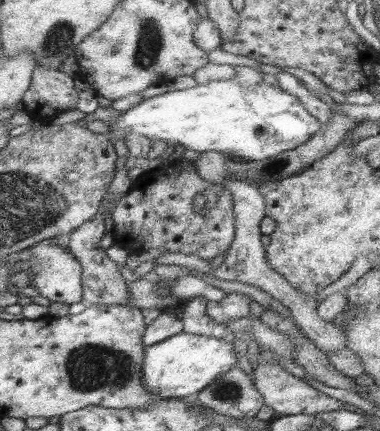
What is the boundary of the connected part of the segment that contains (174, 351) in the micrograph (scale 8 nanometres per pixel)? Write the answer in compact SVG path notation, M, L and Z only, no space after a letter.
M181 331L163 342L144 348L142 385L146 392L159 398L195 396L233 365L239 365L237 351L233 337L211 338Z

